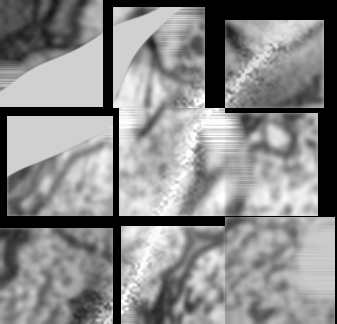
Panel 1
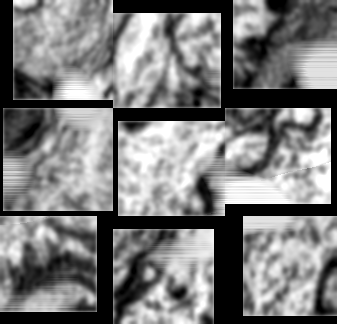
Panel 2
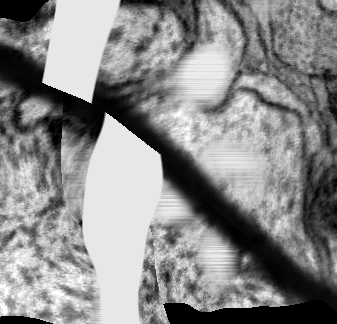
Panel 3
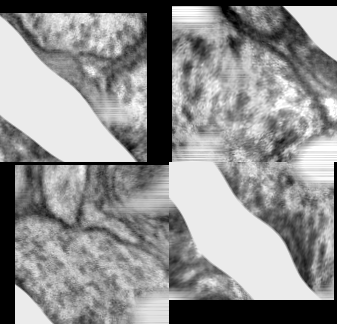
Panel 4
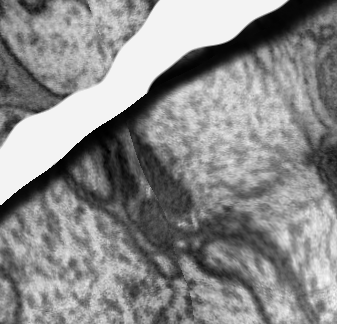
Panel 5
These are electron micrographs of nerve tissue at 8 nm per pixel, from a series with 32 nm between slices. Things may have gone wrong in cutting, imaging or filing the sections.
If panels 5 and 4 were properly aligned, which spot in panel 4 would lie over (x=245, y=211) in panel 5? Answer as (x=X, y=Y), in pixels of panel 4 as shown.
(x=283, y=201)

